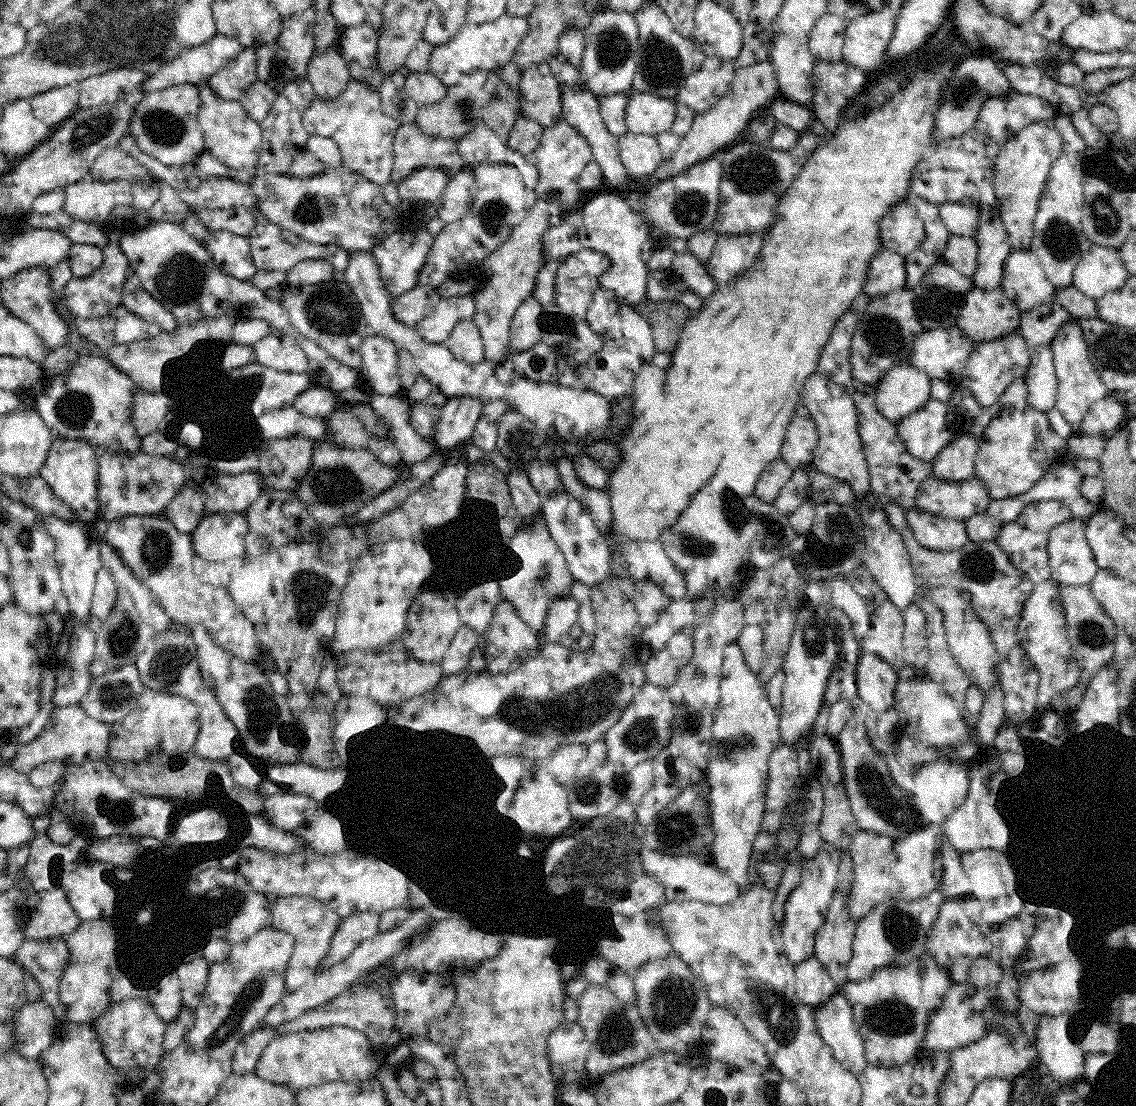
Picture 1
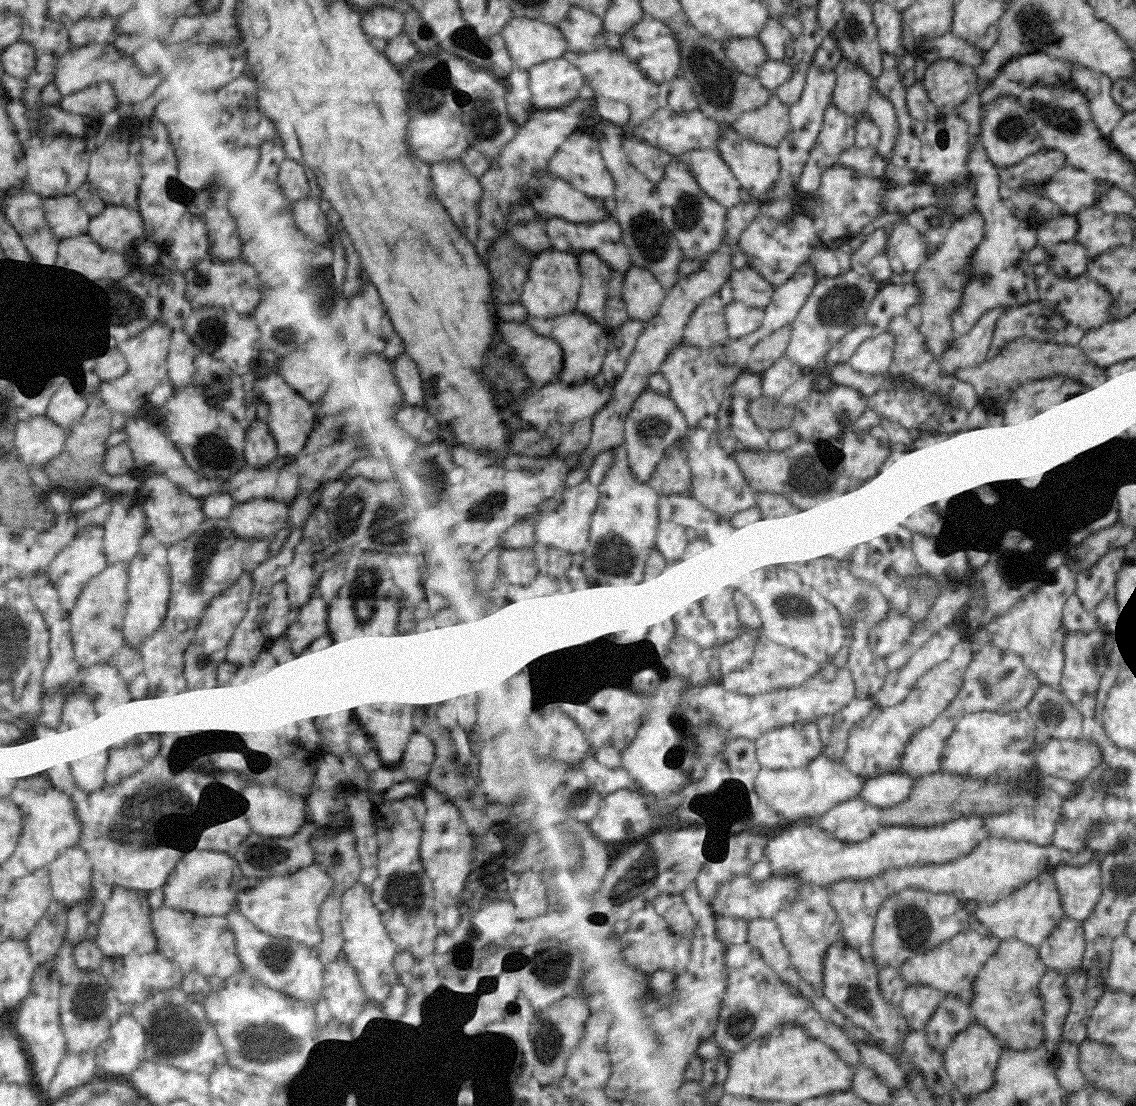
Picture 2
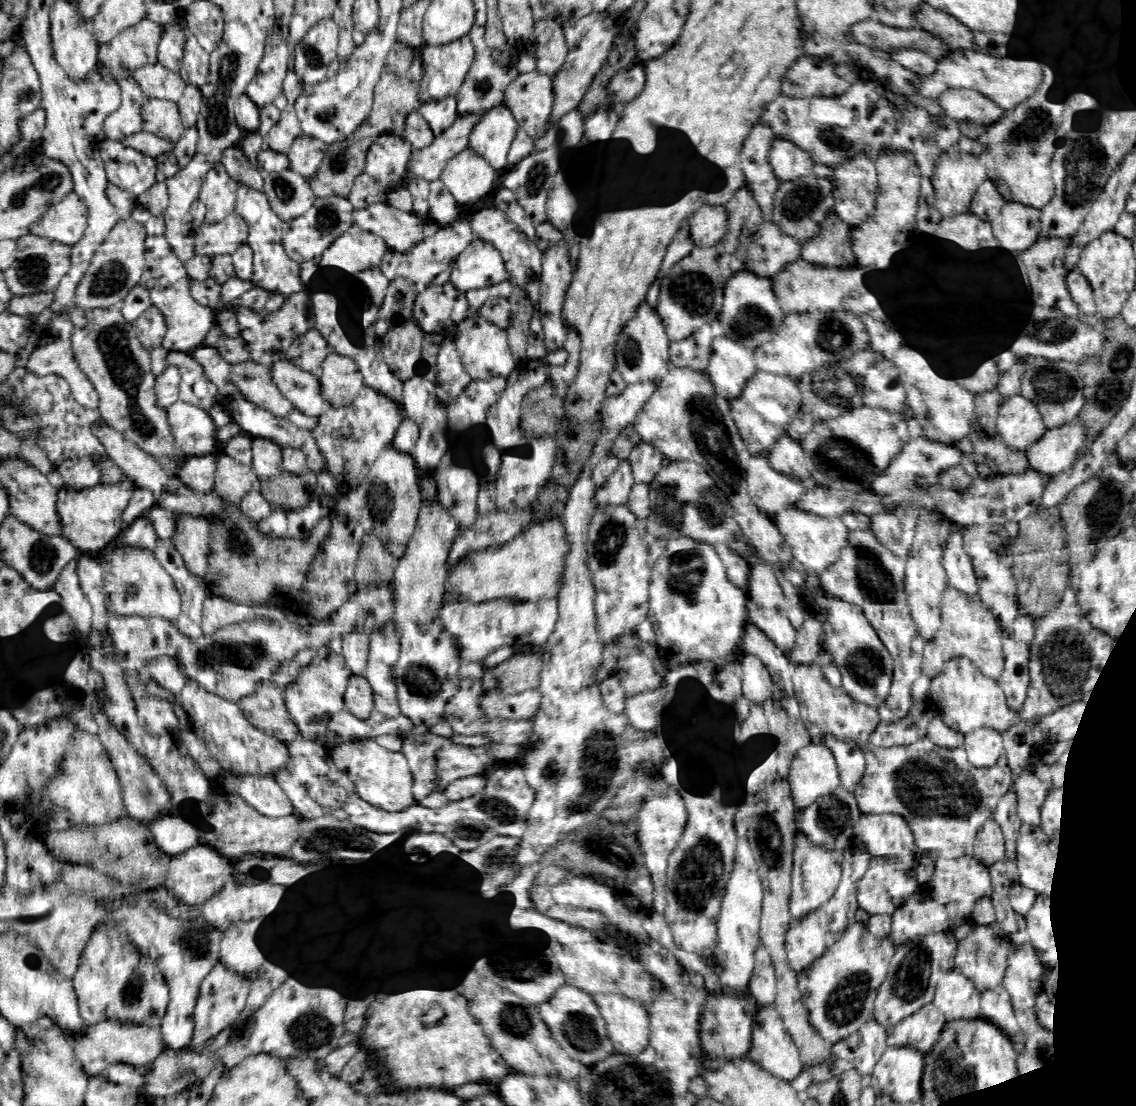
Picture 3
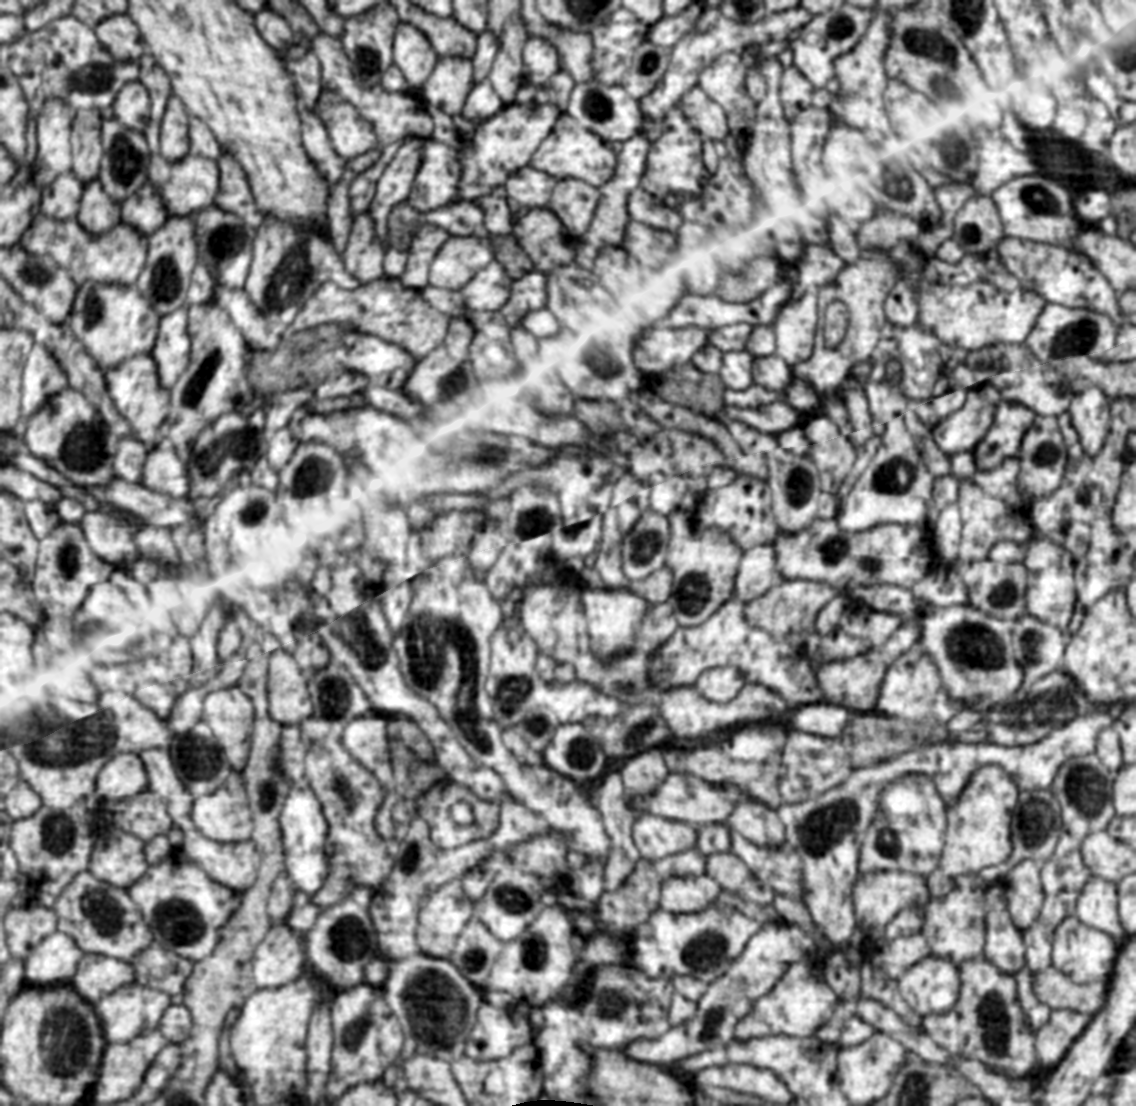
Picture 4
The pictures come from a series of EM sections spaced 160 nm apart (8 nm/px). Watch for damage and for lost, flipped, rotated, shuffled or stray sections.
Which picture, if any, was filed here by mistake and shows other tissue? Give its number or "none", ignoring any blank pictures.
none

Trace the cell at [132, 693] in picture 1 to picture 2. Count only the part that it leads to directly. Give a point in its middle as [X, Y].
[1052, 713]

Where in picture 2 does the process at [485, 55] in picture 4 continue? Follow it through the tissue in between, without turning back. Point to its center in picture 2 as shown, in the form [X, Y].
[626, 13]

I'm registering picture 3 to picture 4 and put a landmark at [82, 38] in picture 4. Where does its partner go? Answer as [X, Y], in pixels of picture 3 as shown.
[860, 106]

